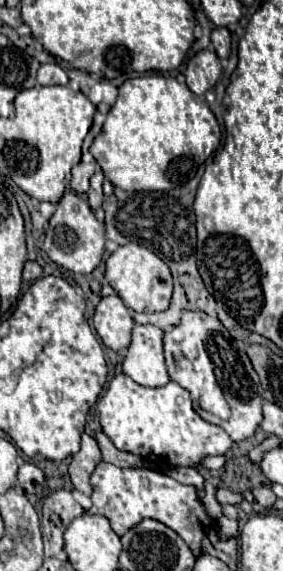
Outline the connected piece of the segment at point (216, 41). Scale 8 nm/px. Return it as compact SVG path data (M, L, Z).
M215 27L213 33L211 33L211 43L215 45L215 53L221 59L229 57L229 51L231 51L231 35L229 35L229 29Z

